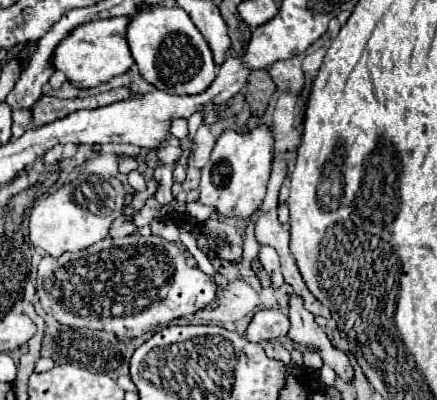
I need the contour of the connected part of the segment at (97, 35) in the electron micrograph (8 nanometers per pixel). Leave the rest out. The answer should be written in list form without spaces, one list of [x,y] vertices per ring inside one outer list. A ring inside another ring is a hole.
[[[111,17],[103,21],[91,21],[79,25],[67,39],[59,43],[53,53],[53,67],[63,71],[65,77],[81,89],[107,83],[111,77],[123,75],[133,65],[133,57],[127,45],[127,25],[131,17]]]

